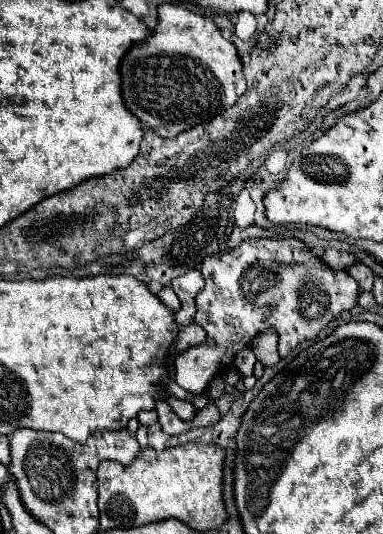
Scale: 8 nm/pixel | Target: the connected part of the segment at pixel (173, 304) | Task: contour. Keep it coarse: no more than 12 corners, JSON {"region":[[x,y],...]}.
{"region":[[163,287],[157,293],[161,303],[179,311],[179,297],[171,287]]}

